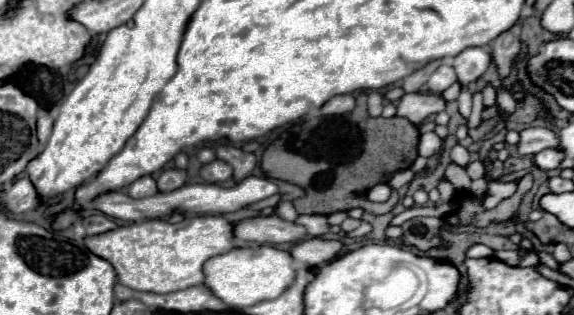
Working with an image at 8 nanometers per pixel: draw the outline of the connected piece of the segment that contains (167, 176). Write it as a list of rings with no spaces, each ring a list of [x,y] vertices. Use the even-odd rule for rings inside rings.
[[[169,168],[163,170],[161,176],[157,178],[157,186],[161,192],[169,192],[169,190],[177,190],[185,184],[187,178],[187,170],[177,170],[177,168]]]

